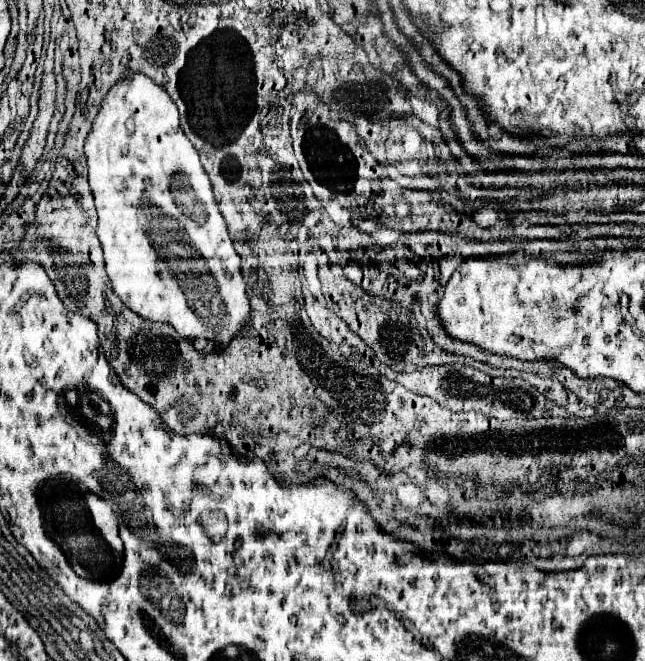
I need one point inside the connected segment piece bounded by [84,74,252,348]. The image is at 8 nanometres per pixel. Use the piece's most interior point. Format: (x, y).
(136, 150)

